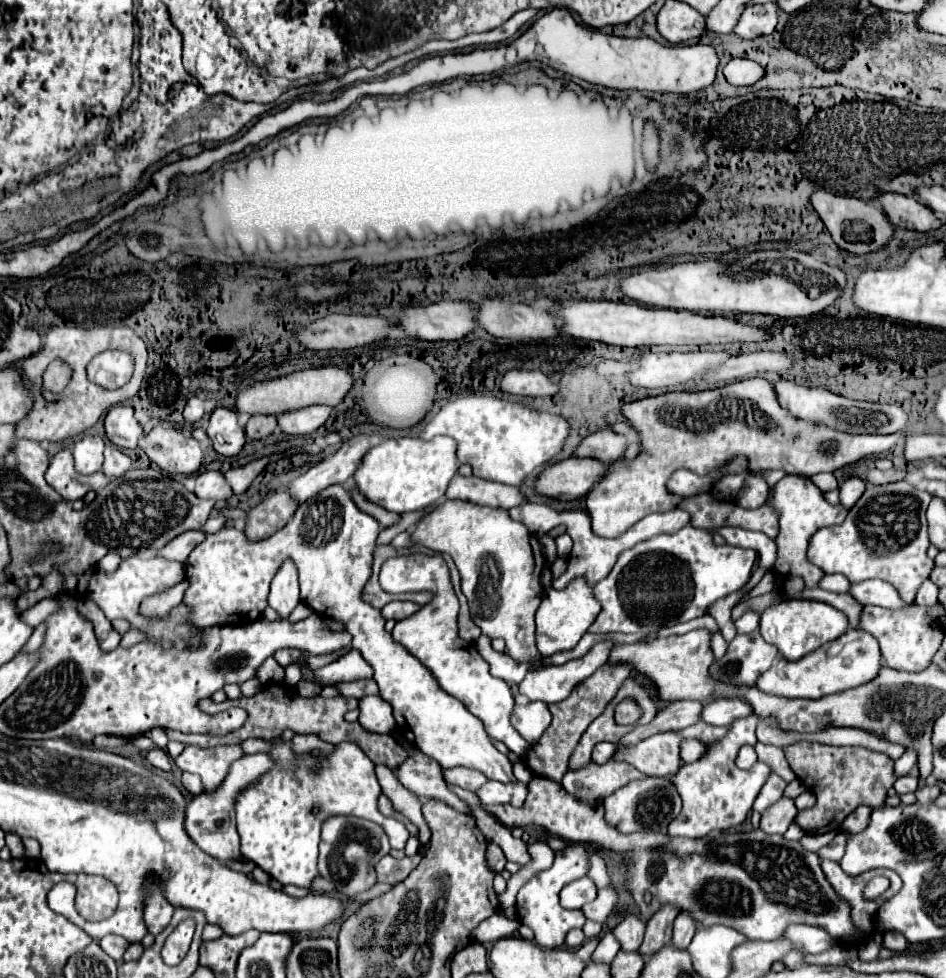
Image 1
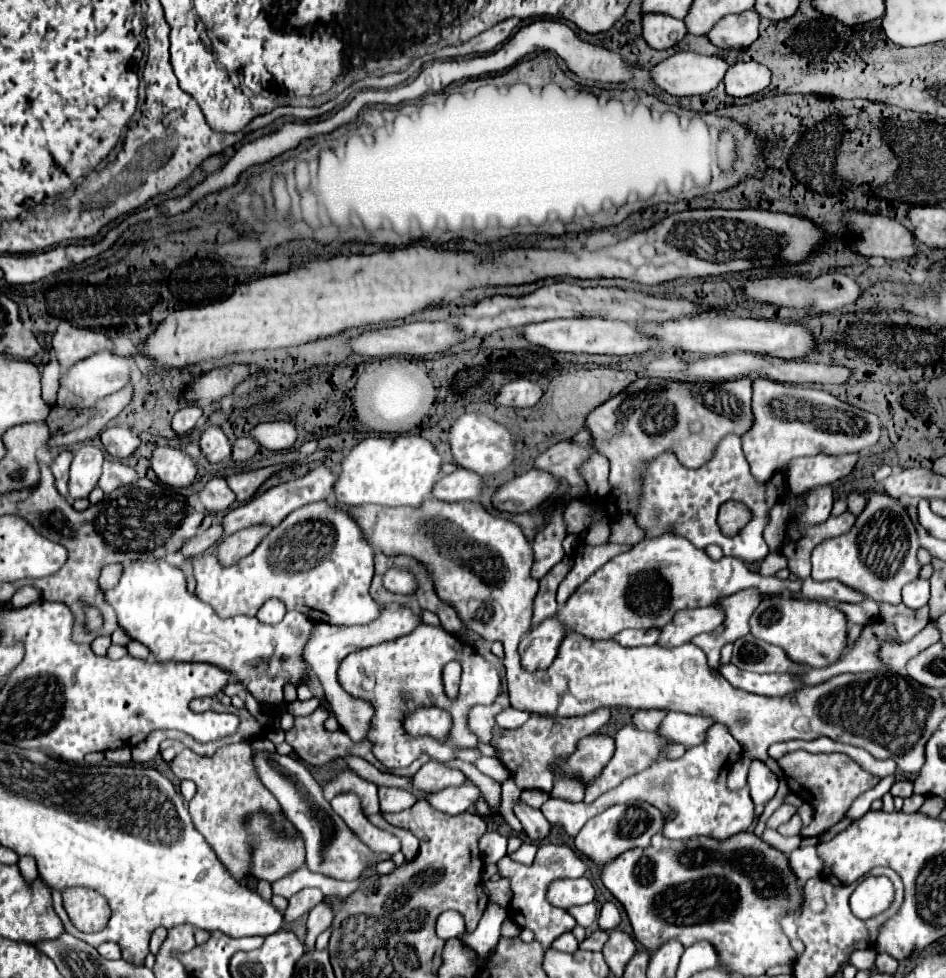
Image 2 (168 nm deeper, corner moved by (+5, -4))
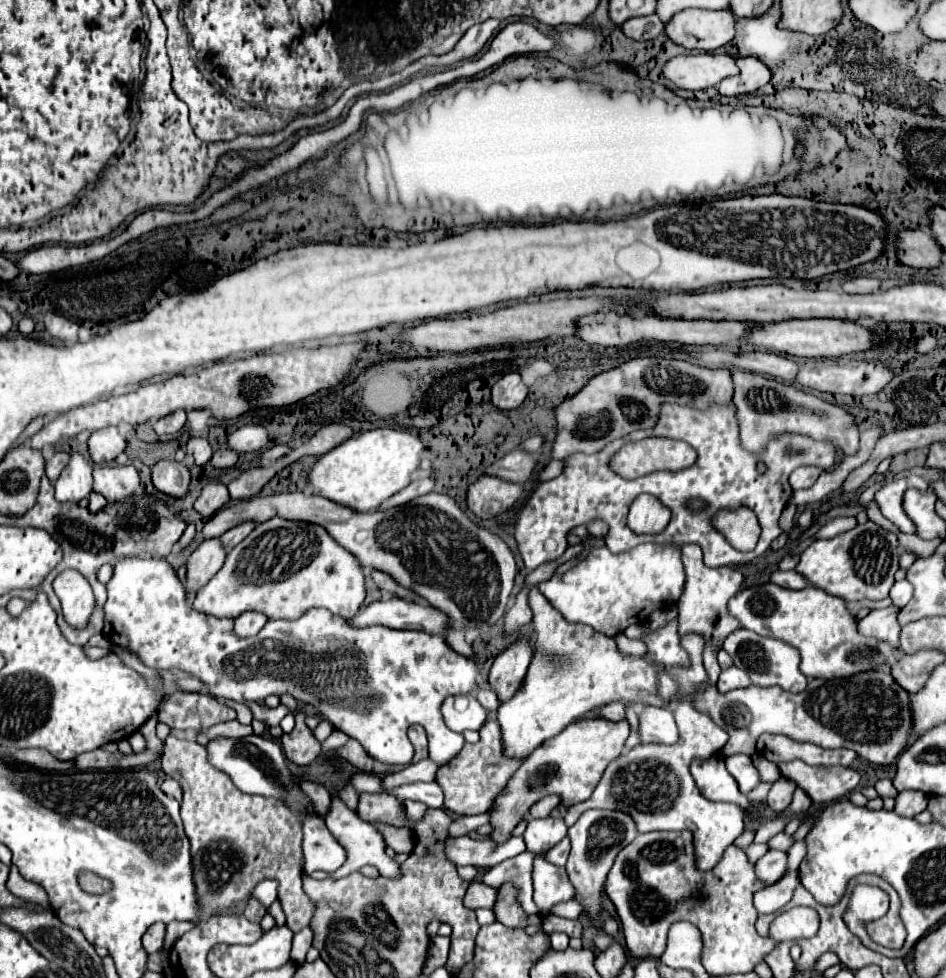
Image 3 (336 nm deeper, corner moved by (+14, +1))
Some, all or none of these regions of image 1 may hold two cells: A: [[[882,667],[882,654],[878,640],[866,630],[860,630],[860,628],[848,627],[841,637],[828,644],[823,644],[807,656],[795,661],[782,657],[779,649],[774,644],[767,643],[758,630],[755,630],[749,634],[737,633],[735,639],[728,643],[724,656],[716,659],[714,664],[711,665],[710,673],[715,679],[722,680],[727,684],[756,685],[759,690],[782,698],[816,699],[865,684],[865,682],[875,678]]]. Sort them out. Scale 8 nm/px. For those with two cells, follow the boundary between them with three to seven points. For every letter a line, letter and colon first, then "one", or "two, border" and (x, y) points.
A: two, border (780, 655), (755, 681), (756, 684)

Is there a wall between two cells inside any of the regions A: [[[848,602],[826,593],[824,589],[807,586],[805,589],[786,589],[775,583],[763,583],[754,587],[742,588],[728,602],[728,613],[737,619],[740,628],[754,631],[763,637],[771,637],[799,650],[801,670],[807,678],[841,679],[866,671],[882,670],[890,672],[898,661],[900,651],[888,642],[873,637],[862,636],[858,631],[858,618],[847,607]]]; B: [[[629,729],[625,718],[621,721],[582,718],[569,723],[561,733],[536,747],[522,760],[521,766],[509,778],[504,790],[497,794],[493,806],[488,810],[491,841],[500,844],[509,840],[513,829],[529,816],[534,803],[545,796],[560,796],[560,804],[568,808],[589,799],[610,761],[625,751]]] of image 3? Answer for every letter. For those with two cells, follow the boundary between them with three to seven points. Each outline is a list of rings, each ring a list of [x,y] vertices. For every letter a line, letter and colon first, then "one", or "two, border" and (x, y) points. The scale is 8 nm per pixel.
A: one
B: one

